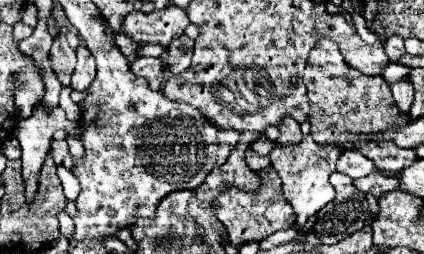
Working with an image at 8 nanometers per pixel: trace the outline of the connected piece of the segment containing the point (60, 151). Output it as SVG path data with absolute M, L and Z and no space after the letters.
M53 140L51 148L53 148L53 160L55 160L55 164L61 164L63 158L69 156L69 146L67 146L65 140Z

